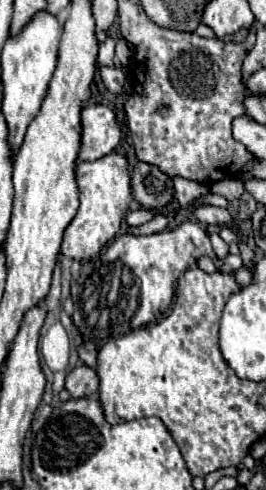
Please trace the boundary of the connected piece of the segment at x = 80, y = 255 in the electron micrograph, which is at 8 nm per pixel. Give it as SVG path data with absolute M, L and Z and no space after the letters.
M118 153L104 155L96 161L78 161L76 181L78 181L78 193L80 193L80 207L78 207L76 217L72 219L72 223L68 225L64 233L60 253L76 261L88 261L94 255L98 255L102 247L108 241L112 241L114 235L120 231L122 215L126 213L132 201L128 163Z

